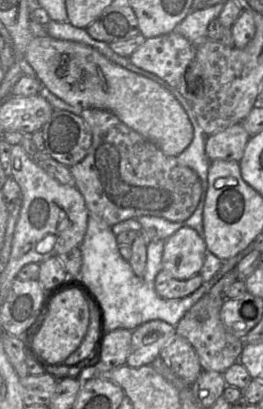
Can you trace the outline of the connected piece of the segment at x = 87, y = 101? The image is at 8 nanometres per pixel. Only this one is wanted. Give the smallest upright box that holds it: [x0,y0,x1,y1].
[25,36,194,157]

